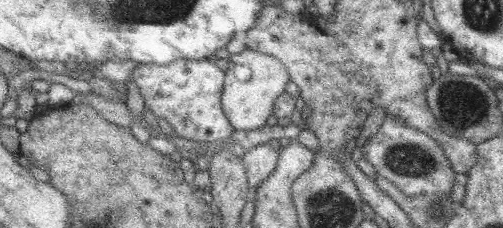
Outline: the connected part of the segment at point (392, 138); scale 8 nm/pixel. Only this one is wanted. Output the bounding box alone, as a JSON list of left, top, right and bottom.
[360,115,456,196]

